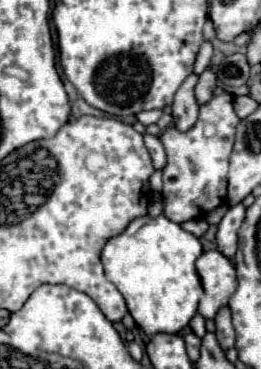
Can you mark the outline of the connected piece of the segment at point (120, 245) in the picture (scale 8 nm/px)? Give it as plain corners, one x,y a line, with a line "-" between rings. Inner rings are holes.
143,216
133,220
127,230
107,242
103,248
101,262
105,266
105,276
109,282
117,286
117,290
123,294
127,308
147,334
179,334
189,320
197,314
197,304
203,298
203,286
199,280
199,274
195,270
195,260
201,256
203,248
199,238
195,238
191,232
185,232
179,224
167,220
161,216

